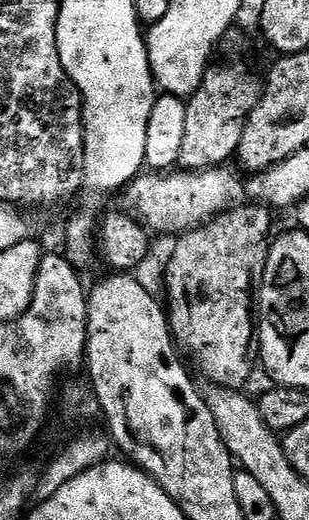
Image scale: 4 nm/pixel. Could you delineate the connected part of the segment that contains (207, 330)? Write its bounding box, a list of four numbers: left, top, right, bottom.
[165,203,271,390]

